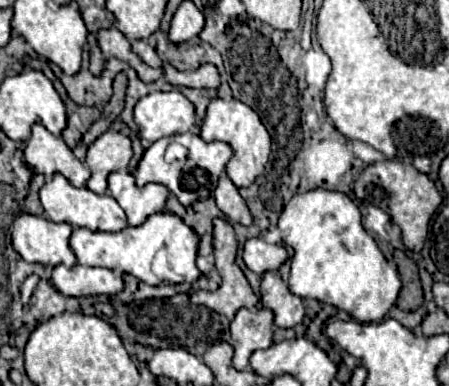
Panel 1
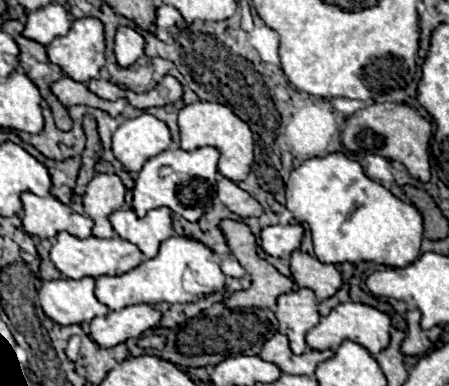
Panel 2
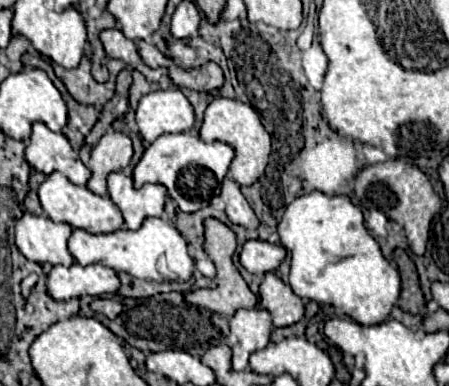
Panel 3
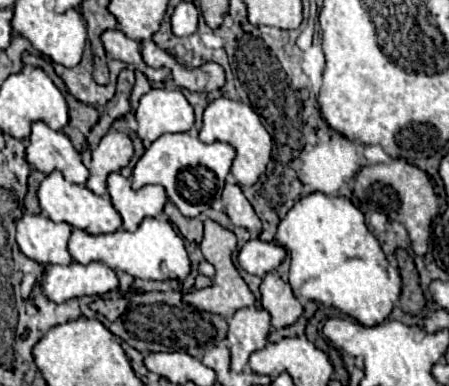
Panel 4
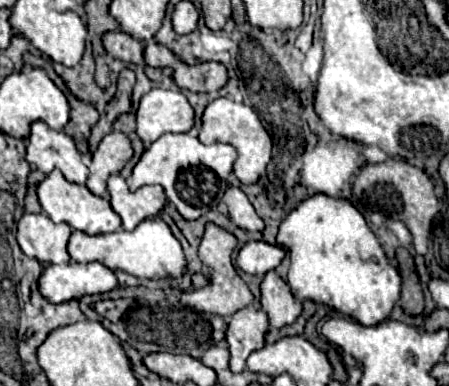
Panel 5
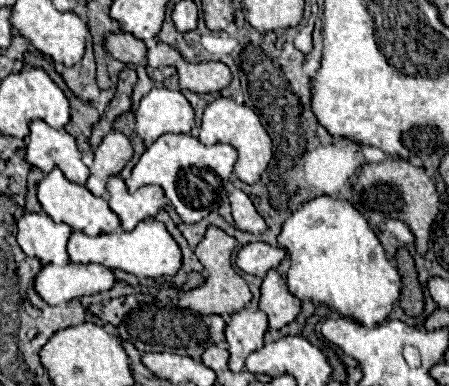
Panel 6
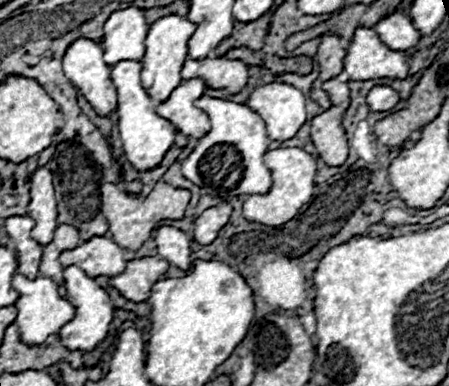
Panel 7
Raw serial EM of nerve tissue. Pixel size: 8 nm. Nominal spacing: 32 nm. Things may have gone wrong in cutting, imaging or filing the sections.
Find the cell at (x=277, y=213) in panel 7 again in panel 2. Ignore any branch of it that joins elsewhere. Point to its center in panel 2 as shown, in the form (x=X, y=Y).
(x=202, y=123)

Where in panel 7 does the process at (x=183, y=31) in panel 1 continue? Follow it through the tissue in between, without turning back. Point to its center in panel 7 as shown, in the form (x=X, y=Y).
(x=382, y=99)

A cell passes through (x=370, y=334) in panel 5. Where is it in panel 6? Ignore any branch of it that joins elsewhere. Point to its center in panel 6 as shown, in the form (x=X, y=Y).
(x=379, y=350)

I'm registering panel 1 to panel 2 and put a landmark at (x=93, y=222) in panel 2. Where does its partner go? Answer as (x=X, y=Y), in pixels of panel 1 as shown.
(x=91, y=174)

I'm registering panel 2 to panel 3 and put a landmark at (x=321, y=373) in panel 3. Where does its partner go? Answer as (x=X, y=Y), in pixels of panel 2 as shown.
(x=378, y=328)

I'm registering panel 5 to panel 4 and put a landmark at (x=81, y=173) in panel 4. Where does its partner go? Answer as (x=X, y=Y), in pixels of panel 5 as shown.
(x=81, y=173)

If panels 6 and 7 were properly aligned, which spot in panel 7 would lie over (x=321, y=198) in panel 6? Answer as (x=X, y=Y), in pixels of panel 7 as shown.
(x=251, y=286)

